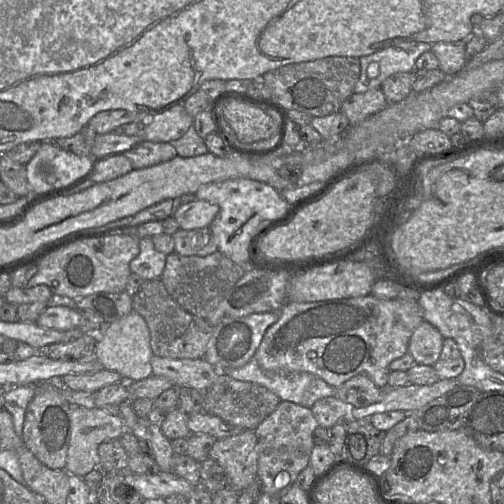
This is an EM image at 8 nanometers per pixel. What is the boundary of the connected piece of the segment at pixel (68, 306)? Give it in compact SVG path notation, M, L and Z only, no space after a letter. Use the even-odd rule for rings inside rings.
M71 299L51 302L35 322L38 326L68 331L78 326L79 311Z

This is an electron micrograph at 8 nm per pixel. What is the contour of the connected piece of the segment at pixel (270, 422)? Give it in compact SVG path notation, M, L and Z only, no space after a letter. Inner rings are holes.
M281 401L257 427L257 476L263 484L263 492L273 498L281 498L290 489L299 473L309 465L314 447L313 433L318 426L312 409L293 402Z

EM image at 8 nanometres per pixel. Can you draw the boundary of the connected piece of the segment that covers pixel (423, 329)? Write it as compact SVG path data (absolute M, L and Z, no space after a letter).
M423 321L414 331L408 345L408 353L416 364L434 366L440 359L444 337L432 324Z

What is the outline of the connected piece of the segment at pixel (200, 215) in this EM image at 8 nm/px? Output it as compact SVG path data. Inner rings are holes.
M195 199L174 211L172 217L180 229L194 230L209 227L219 212L219 206L206 200Z

